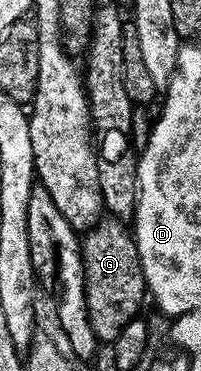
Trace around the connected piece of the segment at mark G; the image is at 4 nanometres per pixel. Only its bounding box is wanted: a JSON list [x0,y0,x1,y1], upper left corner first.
[82,217,146,343]

